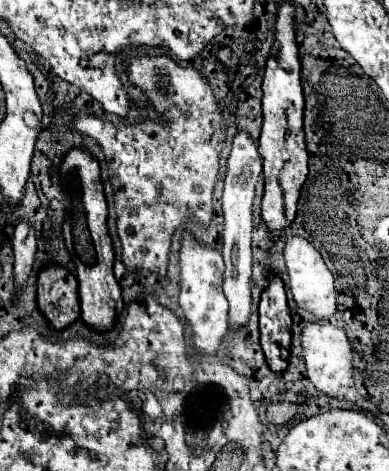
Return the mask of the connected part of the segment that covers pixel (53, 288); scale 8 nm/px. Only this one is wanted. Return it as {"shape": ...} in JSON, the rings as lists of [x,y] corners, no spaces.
{"shape":[[[46,267],[38,275],[38,309],[50,329],[62,331],[80,317],[78,281],[64,267]]]}

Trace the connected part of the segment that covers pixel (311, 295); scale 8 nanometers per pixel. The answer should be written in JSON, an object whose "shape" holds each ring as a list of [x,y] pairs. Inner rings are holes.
{"shape":[[[292,237],[290,241],[286,241],[284,259],[290,275],[290,291],[296,305],[312,313],[316,319],[328,319],[336,311],[336,289],[334,289],[334,277],[326,269],[322,255],[304,237]]]}

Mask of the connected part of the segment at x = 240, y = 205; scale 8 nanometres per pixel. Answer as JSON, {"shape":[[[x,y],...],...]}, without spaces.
{"shape":[[[242,131],[236,135],[232,143],[232,151],[228,157],[228,173],[224,179],[224,235],[222,235],[222,257],[224,257],[224,295],[230,303],[228,311],[228,329],[238,331],[246,327],[250,321],[250,273],[252,273],[252,249],[250,249],[250,233],[252,233],[252,199],[254,185],[262,175],[262,161],[258,153],[258,145]]]}

